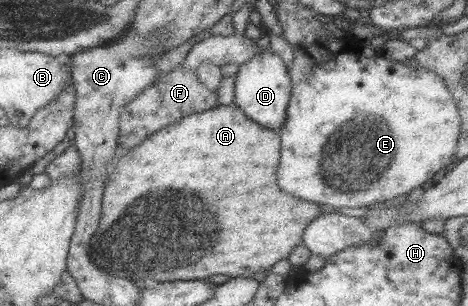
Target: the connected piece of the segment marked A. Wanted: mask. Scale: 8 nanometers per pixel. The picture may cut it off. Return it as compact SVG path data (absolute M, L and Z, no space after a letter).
M234 103L226 106L218 105L199 113L190 113L158 129L155 133L151 133L151 136L145 138L139 146L132 148L130 153L123 154L120 160L116 162L114 170L108 175L102 193L101 219L98 221L98 229L92 236L88 249L92 260L97 264L97 267L107 270L110 275L118 278L130 276L135 281L144 279L149 283L199 280L211 275L251 278L253 273L268 272L273 263L287 258L291 249L302 243L302 231L313 219L322 214L319 204L299 201L299 199L283 193L277 187L275 171L277 171L277 163L279 163L279 145L281 143L279 143L279 132L277 130L256 124L255 121L241 112Z

